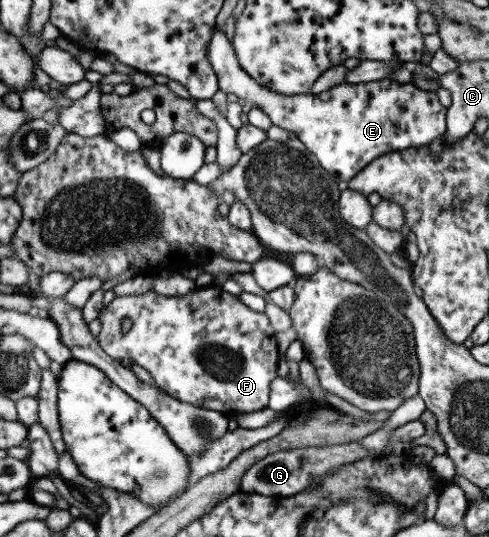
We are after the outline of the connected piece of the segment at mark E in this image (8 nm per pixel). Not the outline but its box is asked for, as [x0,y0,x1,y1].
[207,32,447,182]

